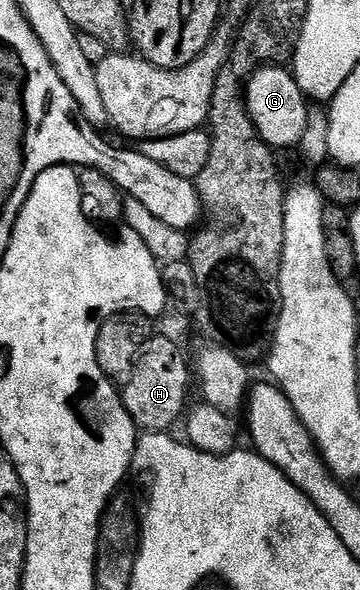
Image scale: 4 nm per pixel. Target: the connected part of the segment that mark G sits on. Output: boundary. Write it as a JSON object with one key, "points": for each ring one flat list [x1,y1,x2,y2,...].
{"points":[[262,66,250,78,249,84,246,85,244,93,246,98,246,109,252,118,252,122,256,126,256,130,264,142,275,150,281,148,297,149,304,138,304,130,308,130,308,114,311,110,311,105,308,103,308,97,300,90,300,86,296,82,293,71,286,72,282,66]]}

